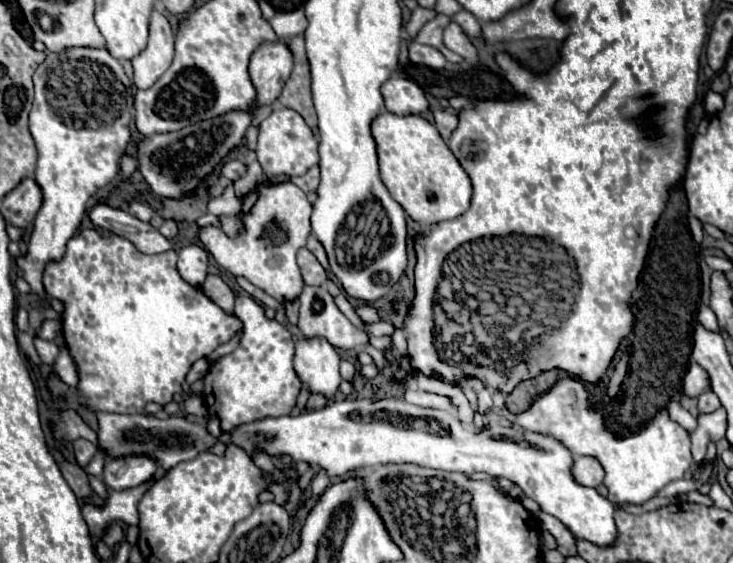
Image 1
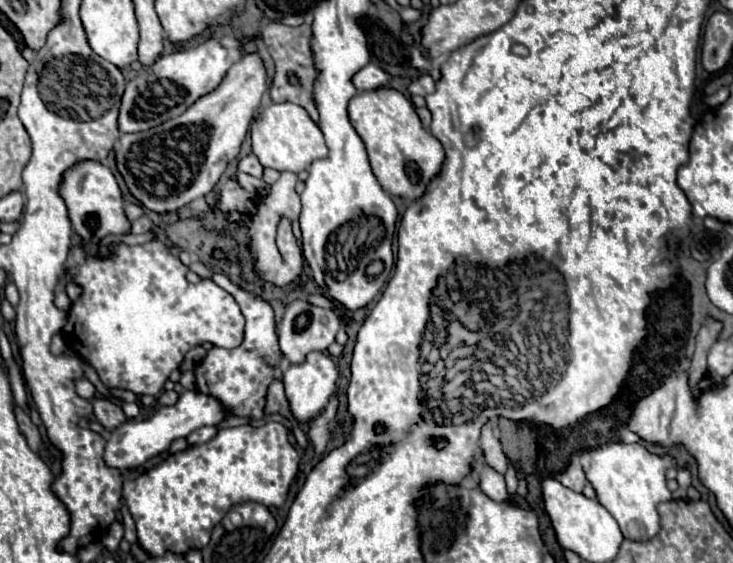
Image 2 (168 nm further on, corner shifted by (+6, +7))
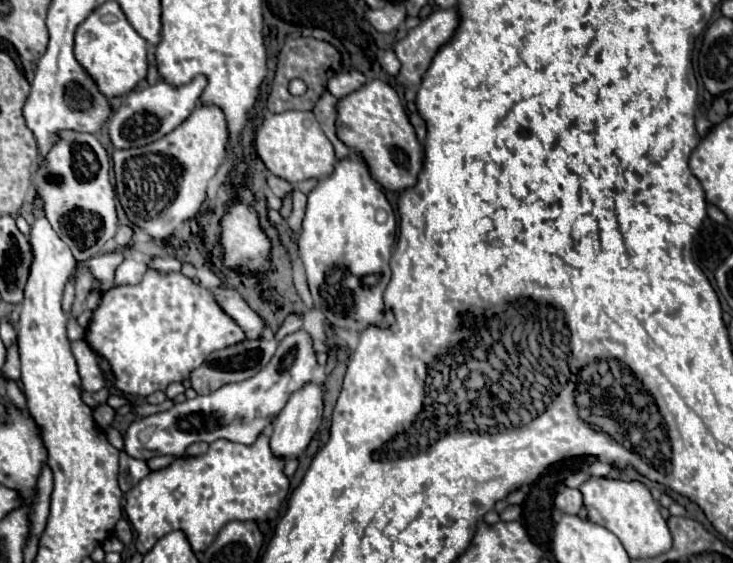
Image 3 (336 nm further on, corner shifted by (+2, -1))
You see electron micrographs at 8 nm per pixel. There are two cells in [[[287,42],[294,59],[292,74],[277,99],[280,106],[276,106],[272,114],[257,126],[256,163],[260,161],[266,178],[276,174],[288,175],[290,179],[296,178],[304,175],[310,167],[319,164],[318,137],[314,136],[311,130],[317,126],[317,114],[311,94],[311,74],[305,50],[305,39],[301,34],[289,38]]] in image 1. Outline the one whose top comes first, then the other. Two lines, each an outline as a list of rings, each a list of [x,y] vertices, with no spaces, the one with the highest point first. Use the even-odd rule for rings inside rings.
[[[301,34],[289,38],[287,42],[289,50],[293,54],[294,67],[292,74],[284,84],[277,103],[280,107],[296,111],[304,118],[304,122],[309,127],[314,128],[317,126],[317,114],[311,94],[311,74],[305,50],[305,39]]]
[[[276,106],[272,114],[257,127],[256,163],[260,161],[260,165],[264,169],[264,177],[285,174],[290,179],[296,178],[299,175],[304,175],[310,167],[319,164],[318,137],[314,136],[311,127],[293,109]]]

